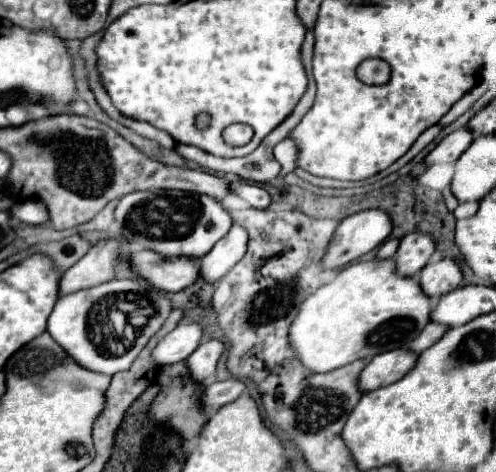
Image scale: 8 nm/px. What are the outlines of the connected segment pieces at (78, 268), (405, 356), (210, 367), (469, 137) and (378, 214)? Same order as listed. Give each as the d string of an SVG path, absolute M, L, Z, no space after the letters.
M102 240L88 250L72 268L60 278L58 296L66 296L78 290L86 290L114 278L114 262L118 258L118 244L114 240Z
M402 348L394 352L382 352L382 356L374 356L360 372L358 388L362 392L372 392L398 382L414 366L416 358L418 354L406 352Z
M204 340L188 358L186 368L190 372L190 378L202 386L206 380L210 380L216 372L216 364L220 354L224 352L224 344L218 340Z
M460 128L452 134L448 134L426 158L424 164L426 166L434 166L434 164L450 164L454 162L474 140L474 134L470 134L466 128Z
M364 210L344 218L322 256L324 270L342 268L380 246L392 232L390 218L382 210Z

